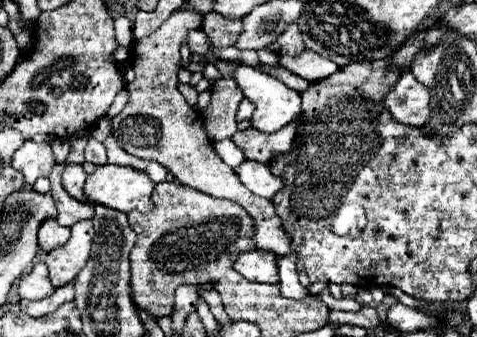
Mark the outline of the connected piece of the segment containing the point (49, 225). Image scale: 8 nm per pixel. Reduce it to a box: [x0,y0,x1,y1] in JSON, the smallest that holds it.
[38,221,70,253]

